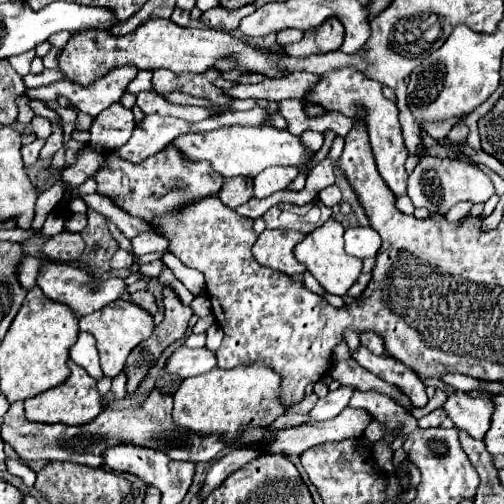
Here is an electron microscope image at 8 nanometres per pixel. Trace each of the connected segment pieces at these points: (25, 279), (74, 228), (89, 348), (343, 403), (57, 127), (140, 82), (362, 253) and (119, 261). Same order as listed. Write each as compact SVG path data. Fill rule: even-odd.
M26 255L26 259L20 261L20 267L16 271L16 277L20 279L20 285L26 291L30 291L36 285L36 275L38 275L38 269L40 267L42 267L42 259L38 259L38 257Z
M70 215L68 219L66 219L66 225L64 225L68 231L72 231L72 233L78 233L78 231L82 231L84 227L86 227L86 215Z
M80 333L76 345L70 349L70 359L80 365L90 377L104 377L100 369L99 355L94 337L88 333Z
M340 385L336 391L330 391L326 397L318 399L316 407L310 411L310 423L332 419L338 413L342 413L344 407L348 407L348 401L352 397L352 391L356 391L356 387Z
M52 124L52 134L40 151L41 159L51 159L53 155L63 147L63 127L60 124Z
M140 71L136 79L128 85L128 93L138 95L140 91L152 91L152 73L150 71Z
M352 227L346 229L346 253L354 255L358 259L376 257L382 241L380 235L372 227Z
M118 249L112 259L110 259L110 269L116 271L116 269L128 269L132 265L132 255L124 249Z

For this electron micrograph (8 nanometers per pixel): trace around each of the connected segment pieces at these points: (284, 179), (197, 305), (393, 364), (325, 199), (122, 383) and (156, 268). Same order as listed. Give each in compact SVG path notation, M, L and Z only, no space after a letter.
M268 167L254 177L254 197L268 197L276 191L286 189L298 175L296 167Z
M198 295L198 297L192 301L190 307L194 309L194 313L196 313L198 317L206 317L206 315L210 315L210 301L208 301L204 295Z
M360 345L352 353L352 357L366 371L378 375L380 379L384 379L384 381L388 381L388 383L392 383L396 387L400 387L408 395L414 407L422 408L428 403L424 383L418 379L418 375L412 369L404 367L404 363L400 363L400 361L396 361L392 357L378 357L370 349L366 349L364 345Z
M330 185L330 187L326 187L326 189L322 189L320 191L320 201L324 203L324 205L328 205L328 207L334 207L334 205L338 205L340 203L340 189L336 187L336 185Z
M124 371L112 379L112 393L116 399L126 395L126 373Z
M160 261L138 263L138 271L140 271L142 275L148 275L148 277L158 277L158 275L160 275L160 269L162 269L162 263L160 263Z

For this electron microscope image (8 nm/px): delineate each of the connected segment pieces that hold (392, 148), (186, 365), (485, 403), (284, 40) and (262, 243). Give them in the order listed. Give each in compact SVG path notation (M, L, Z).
M352 67L328 71L328 75L318 79L318 83L302 99L302 103L304 105L318 105L324 111L338 111L338 113L342 113L350 119L362 121L366 131L368 131L370 145L372 145L374 159L376 159L376 167L378 167L382 179L386 181L386 185L392 189L394 195L404 195L406 193L408 175L404 171L404 161L408 159L408 151L406 151L404 141L402 141L396 103L382 95L382 85L380 83L368 79L362 71L356 71Z
M178 347L172 357L166 363L166 373L176 375L176 377L194 377L194 375L202 375L210 369L216 367L216 355L208 349L188 349L188 347Z
M464 391L452 393L444 405L448 417L454 421L454 427L464 429L474 439L484 439L484 433L488 431L490 417L492 417L492 401L488 399L476 399L466 395Z
M285 29L277 33L277 42L281 46L296 43L302 39L304 32L298 29Z
M266 229L252 247L254 259L260 265L286 273L290 277L304 273L306 267L296 261L294 247L306 235L308 233L302 233L302 231L270 231L270 229Z

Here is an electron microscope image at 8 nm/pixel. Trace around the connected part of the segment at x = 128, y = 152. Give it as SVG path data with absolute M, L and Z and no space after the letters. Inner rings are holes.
M146 115L142 123L136 123L128 143L120 147L120 157L132 163L140 163L148 155L162 151L168 143L172 143L176 137L184 133L192 133L190 125L184 119Z

